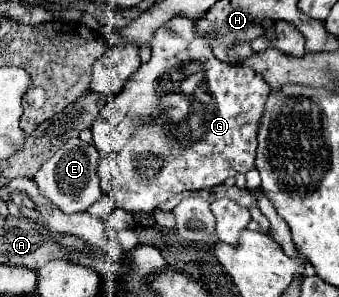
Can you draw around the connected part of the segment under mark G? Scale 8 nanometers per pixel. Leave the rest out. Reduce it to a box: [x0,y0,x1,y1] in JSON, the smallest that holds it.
[92,16,272,212]

